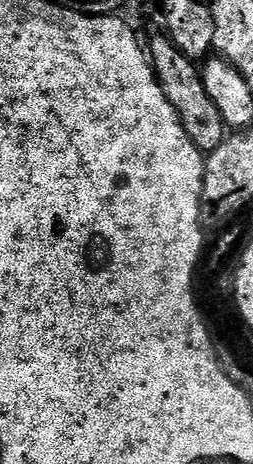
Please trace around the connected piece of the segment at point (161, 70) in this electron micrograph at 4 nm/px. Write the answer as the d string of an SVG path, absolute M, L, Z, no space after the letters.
M159 34L152 41L147 41L146 51L149 60L152 61L152 69L156 75L156 81L162 86L162 94L166 94L166 102L174 106L174 110L180 119L182 130L194 142L199 152L205 154L218 150L222 146L226 135L226 125L222 114L218 114L218 106L214 106L210 94L206 94L206 86L200 77L200 68L197 61L186 58L178 46L166 34Z

